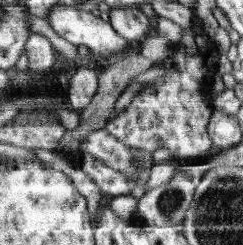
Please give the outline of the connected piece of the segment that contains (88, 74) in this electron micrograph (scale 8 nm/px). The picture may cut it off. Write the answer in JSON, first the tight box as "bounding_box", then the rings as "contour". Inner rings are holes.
{"bounding_box":[68,63,100,112],"contour":[[[84,63],[75,68],[76,73],[70,79],[68,98],[74,110],[80,112],[92,102],[92,98],[97,94],[100,72],[86,67]]]}

